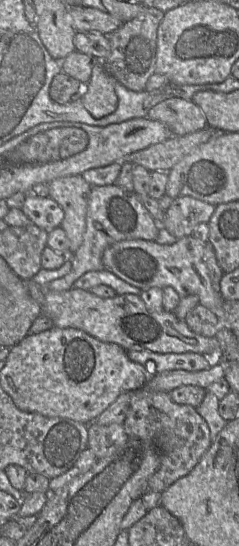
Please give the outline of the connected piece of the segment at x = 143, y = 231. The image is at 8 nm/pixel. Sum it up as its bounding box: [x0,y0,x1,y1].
[45,184,159,292]

